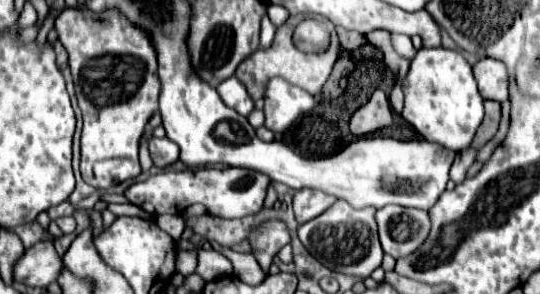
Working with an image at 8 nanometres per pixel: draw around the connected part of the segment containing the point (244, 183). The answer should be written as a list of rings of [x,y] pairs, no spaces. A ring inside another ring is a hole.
[[[227,167],[227,169],[187,169],[187,171],[169,171],[153,175],[145,181],[133,183],[127,189],[127,199],[141,207],[149,215],[181,215],[189,205],[201,203],[207,207],[209,213],[223,217],[223,219],[239,219],[247,215],[255,215],[261,211],[265,193],[271,179],[257,171],[249,171],[243,167]],[[189,201],[189,203],[187,203]]]

